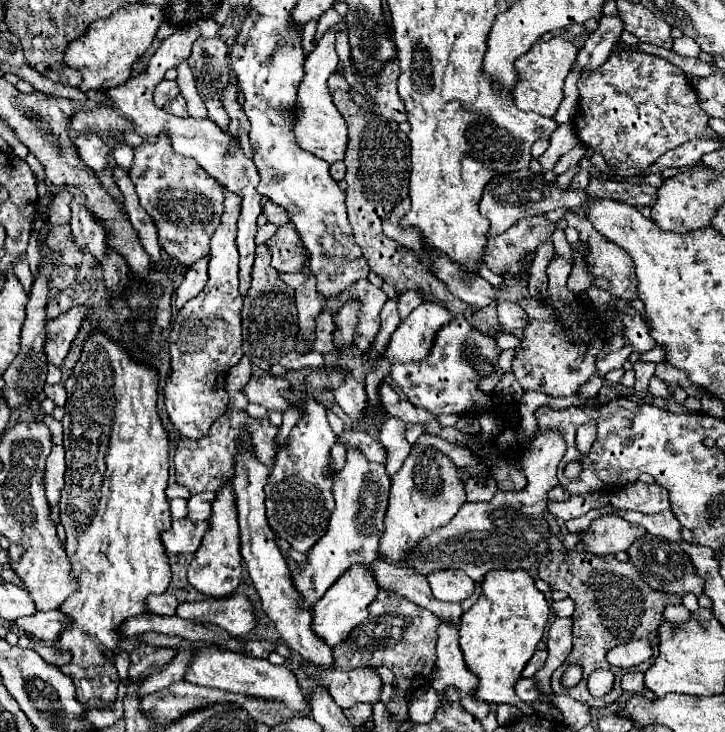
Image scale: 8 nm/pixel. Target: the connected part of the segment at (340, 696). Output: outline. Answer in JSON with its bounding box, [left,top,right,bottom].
[322,668,382,708]

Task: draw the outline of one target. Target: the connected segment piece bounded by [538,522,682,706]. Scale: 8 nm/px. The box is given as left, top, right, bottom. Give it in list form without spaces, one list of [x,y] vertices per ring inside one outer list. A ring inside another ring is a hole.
[[[554,522],[554,540],[550,540],[550,552],[540,560],[538,574],[544,582],[550,584],[552,590],[566,590],[568,596],[576,604],[576,610],[572,614],[574,648],[572,648],[570,656],[566,658],[566,662],[562,664],[562,668],[558,668],[552,674],[552,690],[556,694],[568,694],[574,700],[584,702],[588,706],[604,706],[608,702],[618,700],[624,694],[624,690],[620,688],[620,678],[628,670],[614,668],[606,662],[608,648],[612,648],[616,642],[626,640],[626,638],[648,638],[654,654],[658,654],[658,626],[664,622],[662,610],[668,604],[682,604],[682,598],[646,588],[646,584],[642,584],[642,580],[638,580],[638,570],[630,562],[618,562],[612,554],[610,556],[590,556],[588,552],[584,552],[582,544],[564,552],[562,542],[558,540],[556,522]],[[598,592],[600,592],[602,600],[598,598]],[[606,618],[610,618],[610,620],[606,620]],[[572,664],[582,666],[584,676],[574,688],[566,688],[560,682],[562,682],[566,668]],[[600,668],[610,670],[616,676],[616,680],[614,680],[614,688],[610,690],[610,694],[596,698],[596,696],[588,694],[586,682],[588,682],[588,676]]]

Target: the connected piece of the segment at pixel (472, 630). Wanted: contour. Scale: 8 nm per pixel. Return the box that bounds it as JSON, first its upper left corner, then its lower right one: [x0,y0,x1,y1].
[460,570,550,715]

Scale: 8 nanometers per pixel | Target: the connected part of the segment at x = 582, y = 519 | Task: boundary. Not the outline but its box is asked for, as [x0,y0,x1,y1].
[565,504,617,533]

